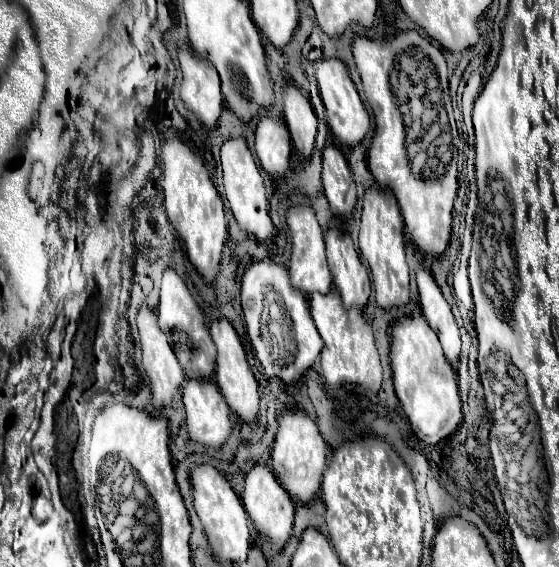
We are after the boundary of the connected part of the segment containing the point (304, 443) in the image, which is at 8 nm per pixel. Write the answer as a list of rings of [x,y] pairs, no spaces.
[[[285,410],[277,418],[279,430],[273,442],[271,468],[281,486],[297,502],[309,502],[321,488],[321,476],[327,466],[327,444],[315,424],[303,410]]]

